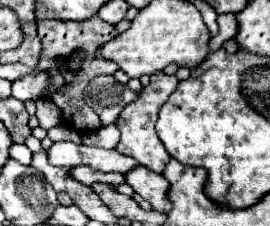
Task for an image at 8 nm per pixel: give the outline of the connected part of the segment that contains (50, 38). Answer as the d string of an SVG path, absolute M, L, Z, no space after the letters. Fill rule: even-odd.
M89 17L85 21L61 21L61 19L39 19L37 21L39 27L39 37L43 41L43 53L41 53L41 61L39 67L33 71L33 75L45 71L49 75L49 87L43 89L43 97L51 99L63 113L63 123L69 125L71 129L85 133L85 131L93 131L93 129L101 129L99 125L99 117L90 107L85 107L82 99L82 91L87 86L87 81L91 81L95 75L111 75L115 73L119 67L115 63L109 63L109 59L101 59L97 57L97 51L101 45L105 45L107 41L111 41L113 37L119 35L119 31L105 23L101 17ZM83 51L83 65L79 69L71 69L69 61L73 59L75 53Z

